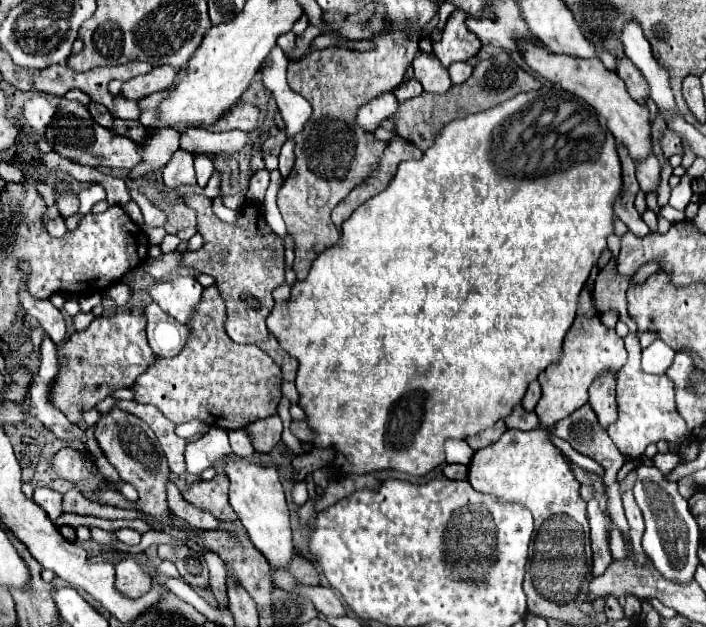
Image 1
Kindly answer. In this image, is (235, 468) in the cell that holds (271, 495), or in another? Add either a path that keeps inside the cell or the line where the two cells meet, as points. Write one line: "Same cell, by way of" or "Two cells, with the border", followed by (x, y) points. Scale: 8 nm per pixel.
Same cell, by way of (240, 479)

